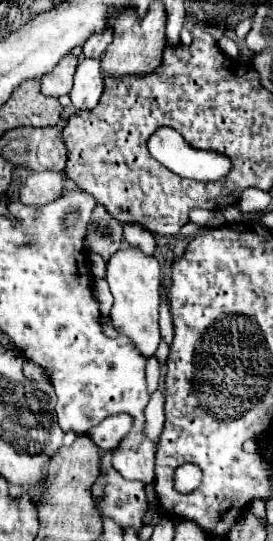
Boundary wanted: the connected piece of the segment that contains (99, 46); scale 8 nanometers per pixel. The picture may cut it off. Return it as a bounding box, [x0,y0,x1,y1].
[83,27,113,59]

